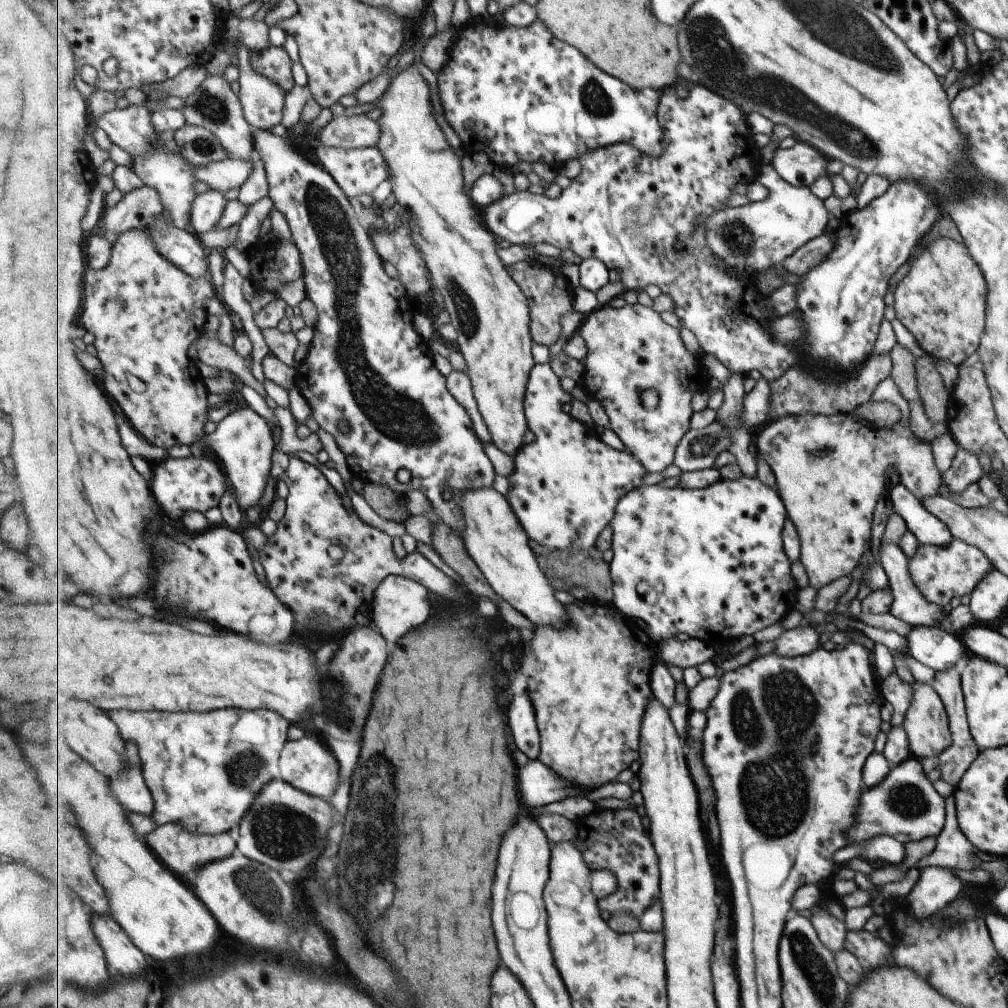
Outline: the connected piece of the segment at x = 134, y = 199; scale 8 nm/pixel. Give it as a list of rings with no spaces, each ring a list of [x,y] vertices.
[[[153,186],[128,192],[112,207],[106,207],[100,230],[123,234],[133,229],[144,229],[165,210],[159,192]]]

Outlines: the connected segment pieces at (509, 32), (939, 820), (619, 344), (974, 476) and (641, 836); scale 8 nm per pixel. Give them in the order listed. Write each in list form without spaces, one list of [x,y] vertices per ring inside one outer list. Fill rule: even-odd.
[[[540,19],[528,28],[518,28],[503,23],[496,24],[491,20],[479,22],[471,20],[462,27],[458,27],[457,40],[450,52],[450,60],[443,70],[439,72],[437,82],[443,114],[449,125],[458,134],[461,140],[461,148],[469,154],[472,152],[471,145],[473,145],[475,146],[473,150],[478,152],[480,143],[481,150],[483,150],[483,153],[487,152],[487,156],[494,165],[494,168],[500,166],[509,170],[509,168],[516,166],[515,164],[519,160],[531,163],[541,159],[548,166],[556,167],[559,164],[567,162],[567,160],[578,160],[582,155],[592,149],[621,142],[630,143],[639,151],[642,151],[642,154],[650,155],[652,158],[660,158],[666,152],[666,134],[663,131],[658,113],[661,93],[657,92],[657,90],[654,92],[651,92],[649,89],[637,90],[635,87],[631,87],[629,83],[621,82],[619,78],[613,78],[607,72],[599,70],[577,47],[554,37],[553,32]]]
[[[916,758],[890,768],[885,779],[872,788],[863,788],[858,802],[856,824],[848,831],[848,843],[861,843],[874,835],[888,835],[899,843],[913,842],[925,837],[937,837],[944,826],[943,799],[925,776]]]
[[[608,304],[595,310],[585,317],[578,328],[588,347],[588,358],[583,382],[592,399],[603,404],[607,415],[610,417],[611,429],[627,446],[629,453],[642,463],[649,473],[660,473],[674,464],[676,451],[688,433],[691,433],[691,418],[695,415],[695,392],[708,391],[710,376],[701,365],[701,356],[691,354],[682,340],[679,328],[669,326],[659,312],[654,308],[647,308],[641,304],[625,305],[615,310]],[[655,389],[659,402],[655,408],[647,408],[643,404],[643,392]]]
[[[960,447],[956,448],[951,467],[942,475],[952,493],[961,493],[967,485],[977,483],[983,475],[978,458]]]
[[[605,810],[603,812],[591,812],[591,814],[575,822],[577,827],[577,838],[573,841],[579,847],[587,862],[590,870],[609,870],[617,878],[618,888],[614,894],[602,898],[598,901],[599,908],[608,912],[610,915],[615,912],[629,912],[637,916],[639,920],[649,906],[653,906],[657,900],[662,900],[660,893],[661,879],[659,858],[656,854],[654,843],[651,841],[649,830],[644,828],[642,819],[639,818],[635,810]]]

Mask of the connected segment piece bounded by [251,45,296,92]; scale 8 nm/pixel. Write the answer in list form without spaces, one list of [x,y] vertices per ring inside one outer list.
[[[270,46],[261,54],[251,54],[251,64],[259,74],[271,78],[273,82],[279,82],[285,92],[291,92],[295,84],[293,74],[293,62],[283,47]]]

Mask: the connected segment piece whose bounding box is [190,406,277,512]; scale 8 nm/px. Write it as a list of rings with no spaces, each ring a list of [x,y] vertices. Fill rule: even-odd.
[[[249,406],[237,409],[218,424],[213,434],[205,434],[201,440],[197,440],[190,447],[195,455],[202,453],[201,448],[213,448],[215,456],[221,460],[224,472],[236,493],[240,510],[255,512],[265,503],[261,498],[269,486],[269,478],[272,477],[275,445],[277,444],[273,430],[269,422]]]

